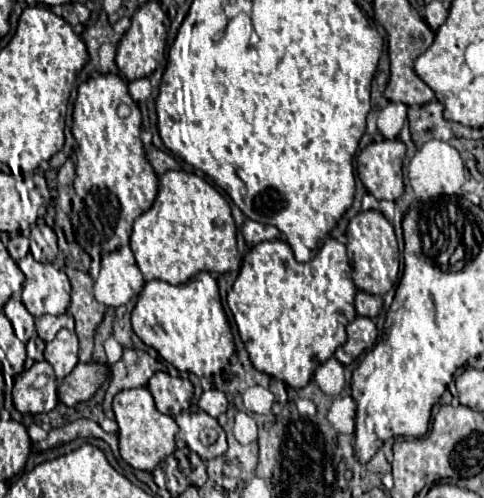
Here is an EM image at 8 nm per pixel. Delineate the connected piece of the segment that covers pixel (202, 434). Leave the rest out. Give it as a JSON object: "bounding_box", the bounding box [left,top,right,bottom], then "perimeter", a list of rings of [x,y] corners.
{"bounding_box":[176,406,228,460],"perimeter":[[[190,406],[190,410],[184,410],[184,414],[176,416],[176,424],[180,426],[176,438],[194,450],[202,460],[218,458],[226,452],[228,446],[222,426],[198,406]]]}

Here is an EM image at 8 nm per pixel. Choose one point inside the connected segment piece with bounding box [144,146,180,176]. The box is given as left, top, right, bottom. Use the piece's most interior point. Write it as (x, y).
(161, 161)

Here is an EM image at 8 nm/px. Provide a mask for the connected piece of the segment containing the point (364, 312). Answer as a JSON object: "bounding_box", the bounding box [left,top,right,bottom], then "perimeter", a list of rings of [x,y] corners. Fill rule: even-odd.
{"bounding_box":[354,290,382,318],"perimeter":[[[358,290],[356,292],[356,298],[354,298],[354,306],[356,306],[356,312],[360,316],[376,318],[378,312],[380,312],[380,308],[382,308],[382,300],[380,300],[380,296],[372,296],[368,292]]]}

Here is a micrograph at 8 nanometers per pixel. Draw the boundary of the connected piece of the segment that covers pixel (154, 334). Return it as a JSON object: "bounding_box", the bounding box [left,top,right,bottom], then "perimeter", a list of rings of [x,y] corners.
{"bounding_box":[132,272,234,378],"perimeter":[[[198,272],[196,278],[178,286],[162,280],[146,282],[132,310],[132,328],[168,364],[182,372],[192,372],[198,378],[224,372],[234,354],[234,338],[220,302],[218,284],[208,272]]]}

